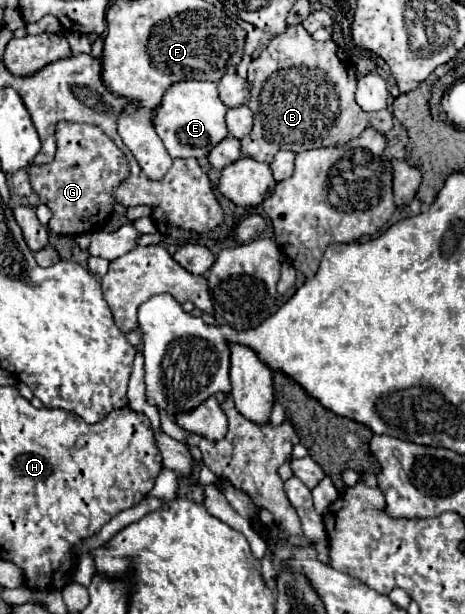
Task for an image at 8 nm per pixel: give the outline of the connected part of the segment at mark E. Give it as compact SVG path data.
M184 80L180 84L172 84L160 102L160 110L154 118L154 128L160 140L164 142L168 154L172 158L200 158L208 156L208 152L228 138L226 116L228 108L218 96L216 82L198 82L198 80Z

